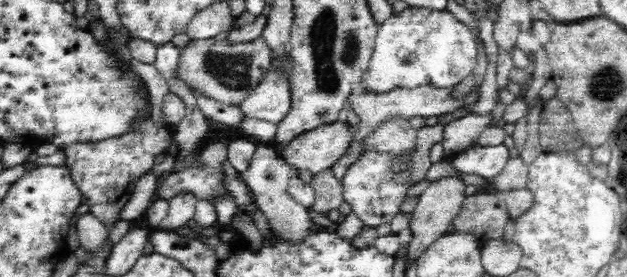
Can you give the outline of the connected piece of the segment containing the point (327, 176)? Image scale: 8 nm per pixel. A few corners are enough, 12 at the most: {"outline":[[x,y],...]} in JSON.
{"outline":[[334,171],[312,174],[312,208],[326,215],[343,202],[343,186]]}

